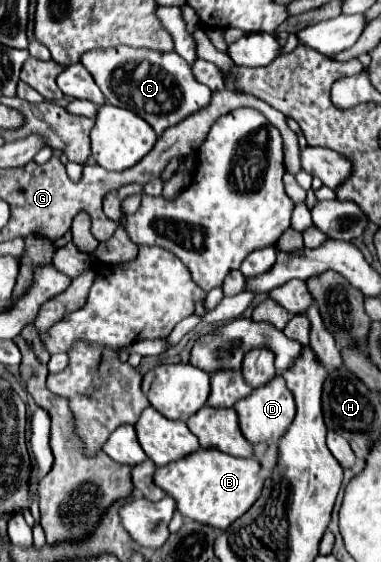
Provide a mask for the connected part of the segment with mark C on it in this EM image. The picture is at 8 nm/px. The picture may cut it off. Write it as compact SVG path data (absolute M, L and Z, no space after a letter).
M119 45L113 49L91 49L85 53L85 57L81 57L79 63L91 71L109 105L137 113L153 127L157 135L193 115L197 109L203 109L213 95L207 85L195 81L191 65L175 51L157 53L153 49L133 49L129 45Z

